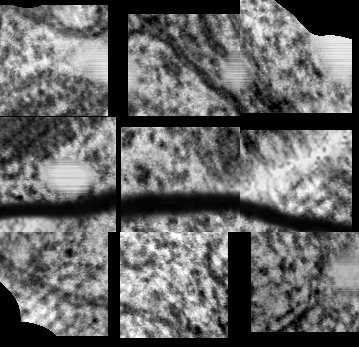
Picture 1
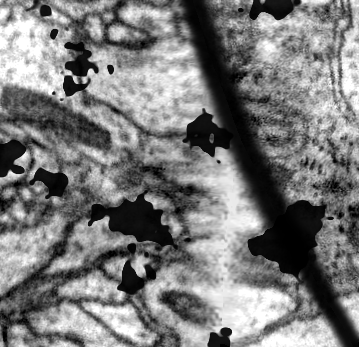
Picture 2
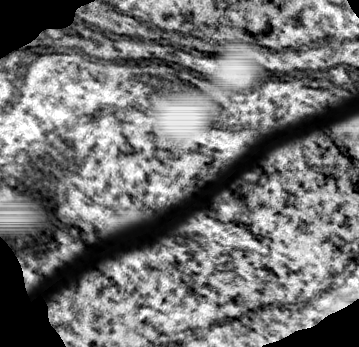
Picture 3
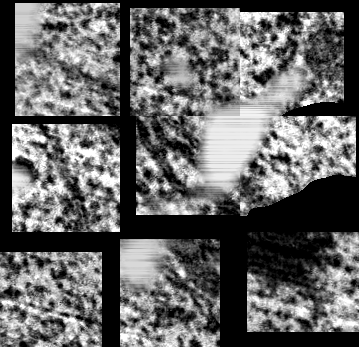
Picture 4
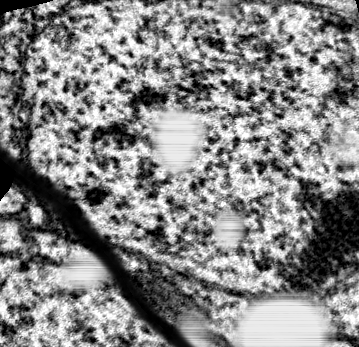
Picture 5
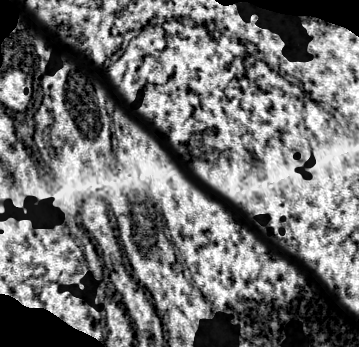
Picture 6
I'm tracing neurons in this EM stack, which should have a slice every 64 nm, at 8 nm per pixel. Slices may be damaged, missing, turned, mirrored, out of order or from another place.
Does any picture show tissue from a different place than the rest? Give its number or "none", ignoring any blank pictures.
2

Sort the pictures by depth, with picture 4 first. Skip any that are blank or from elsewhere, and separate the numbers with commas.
4, 5, 3, 6, 1

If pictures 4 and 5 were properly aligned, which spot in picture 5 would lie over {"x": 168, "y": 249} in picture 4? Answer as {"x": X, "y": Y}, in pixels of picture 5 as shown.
{"x": 210, "y": 309}

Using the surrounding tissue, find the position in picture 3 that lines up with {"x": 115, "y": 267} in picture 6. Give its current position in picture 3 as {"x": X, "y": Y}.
{"x": 174, "y": 55}

